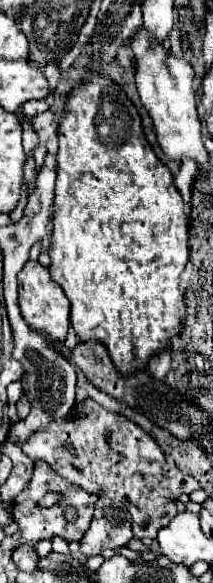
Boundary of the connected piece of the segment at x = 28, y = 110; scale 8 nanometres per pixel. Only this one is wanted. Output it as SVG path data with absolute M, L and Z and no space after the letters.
M41 99L41 101L27 101L27 103L23 105L23 111L25 111L25 115L29 115L29 117L41 115L41 113L45 113L47 109L49 109L49 105L47 105L45 99Z

